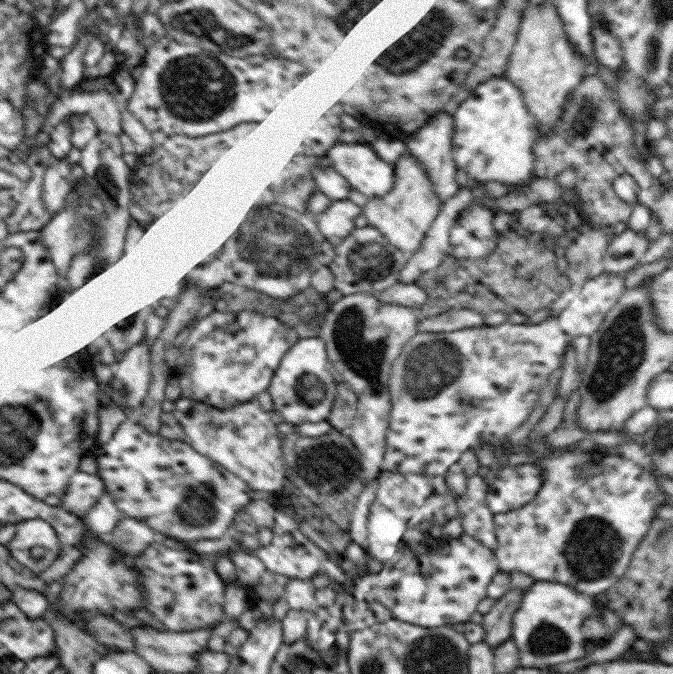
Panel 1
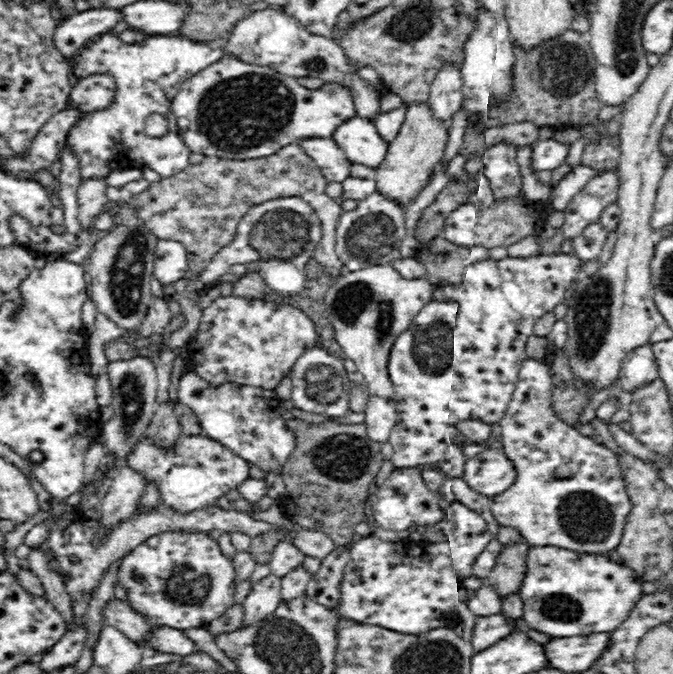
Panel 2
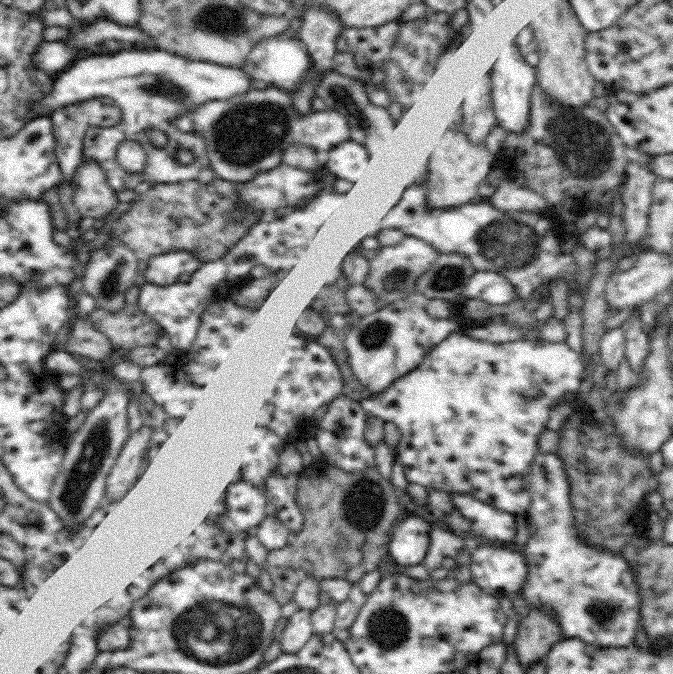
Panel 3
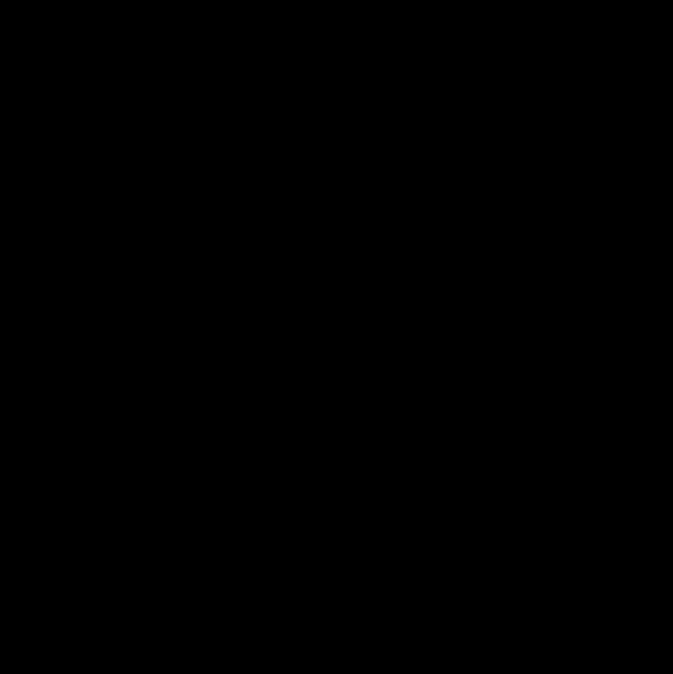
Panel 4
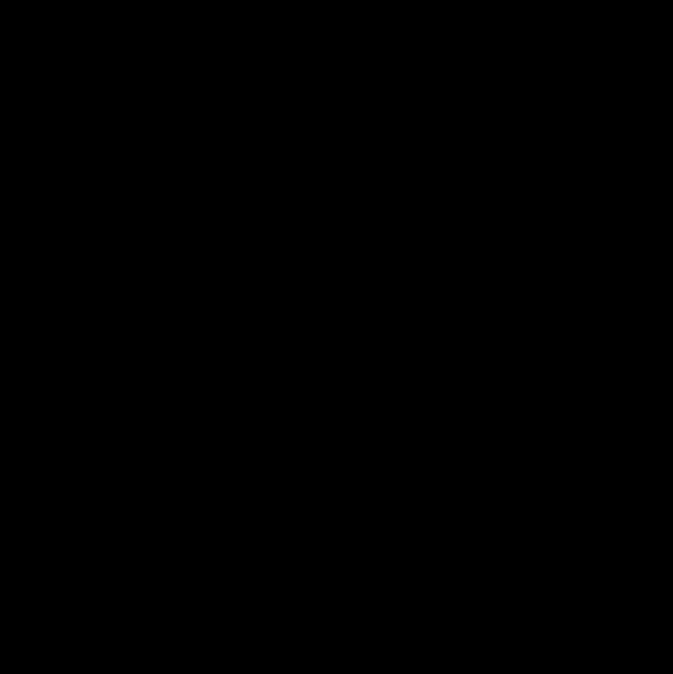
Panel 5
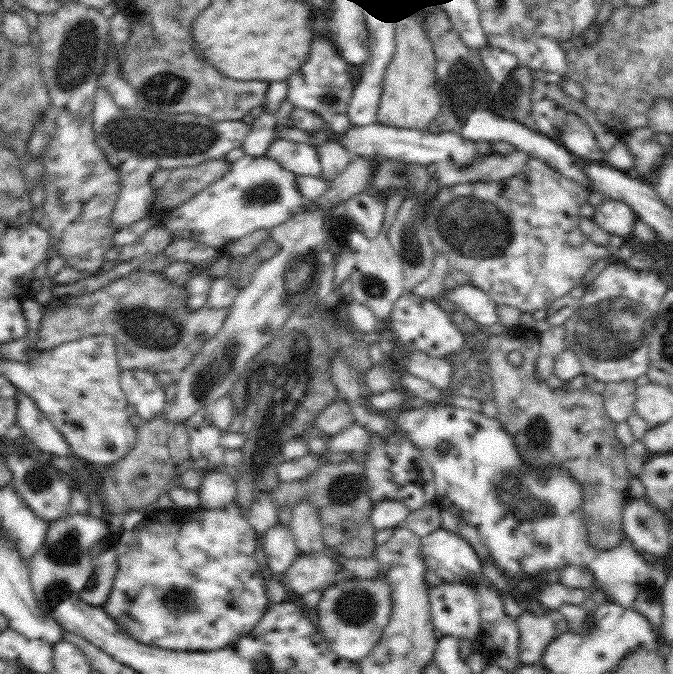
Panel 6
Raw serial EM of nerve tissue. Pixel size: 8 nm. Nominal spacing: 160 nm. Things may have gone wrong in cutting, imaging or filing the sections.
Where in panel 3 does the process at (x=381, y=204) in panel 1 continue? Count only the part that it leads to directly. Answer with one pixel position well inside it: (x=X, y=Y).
(x=456, y=167)

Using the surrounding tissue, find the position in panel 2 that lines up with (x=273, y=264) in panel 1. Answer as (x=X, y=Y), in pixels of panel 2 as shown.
(x=272, y=253)

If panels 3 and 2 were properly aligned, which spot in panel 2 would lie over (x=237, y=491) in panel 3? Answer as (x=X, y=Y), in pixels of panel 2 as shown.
(x=210, y=441)

